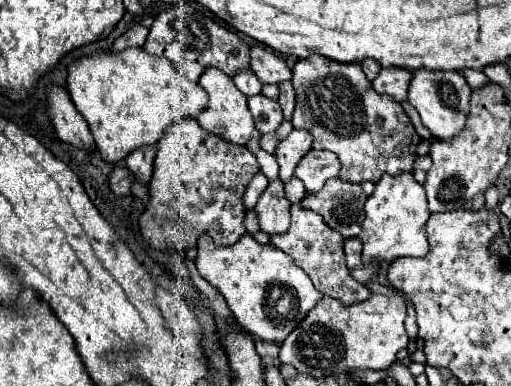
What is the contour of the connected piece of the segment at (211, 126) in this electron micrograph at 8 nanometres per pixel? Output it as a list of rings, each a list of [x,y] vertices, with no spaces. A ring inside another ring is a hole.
[[[212,67],[208,71],[204,71],[204,75],[200,77],[198,83],[210,97],[210,103],[204,109],[204,113],[198,115],[200,127],[232,145],[246,145],[254,135],[254,123],[252,123],[252,113],[248,111],[246,95],[242,91],[238,91],[238,87],[234,85],[234,81],[228,75],[224,75],[222,71],[216,71]]]

